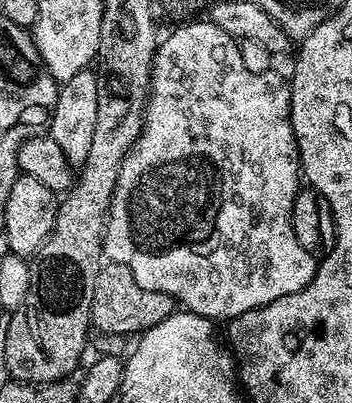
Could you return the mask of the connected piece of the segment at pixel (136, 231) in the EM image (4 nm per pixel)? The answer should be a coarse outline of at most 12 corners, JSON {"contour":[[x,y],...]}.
{"contour":[[155,49],[106,261],[236,318],[315,278],[291,87]]}

